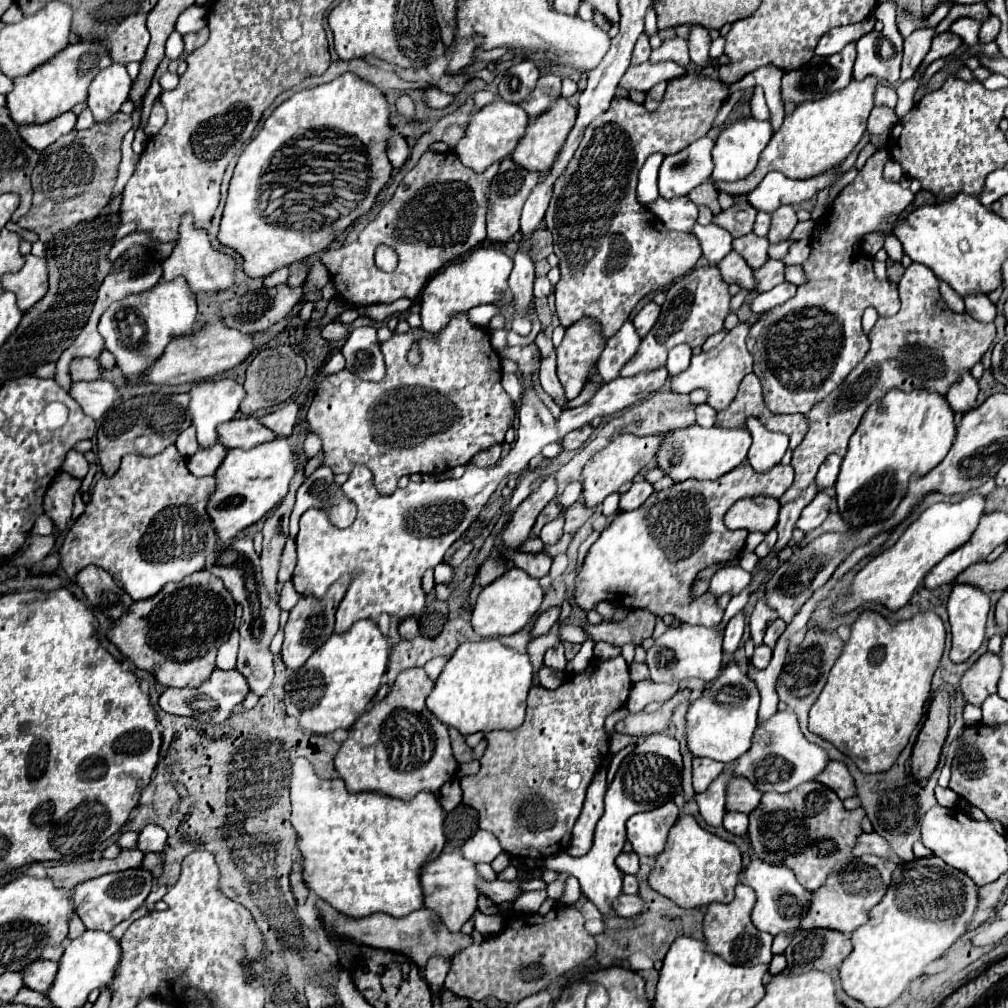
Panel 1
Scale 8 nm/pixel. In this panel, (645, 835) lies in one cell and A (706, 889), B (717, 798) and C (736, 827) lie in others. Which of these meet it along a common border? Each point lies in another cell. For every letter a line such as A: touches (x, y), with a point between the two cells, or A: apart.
A: touches (666, 838)
B: apart
C: apart

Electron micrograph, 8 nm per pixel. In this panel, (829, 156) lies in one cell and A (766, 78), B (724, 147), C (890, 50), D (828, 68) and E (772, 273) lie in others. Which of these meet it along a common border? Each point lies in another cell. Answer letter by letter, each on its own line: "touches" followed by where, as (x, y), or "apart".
A: touches (780, 125)
B: touches (753, 168)
C: touches (874, 77)
D: touches (828, 93)
E: apart

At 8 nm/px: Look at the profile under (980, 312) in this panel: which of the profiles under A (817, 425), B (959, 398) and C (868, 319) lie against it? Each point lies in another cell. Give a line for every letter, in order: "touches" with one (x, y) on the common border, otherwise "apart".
A: touches (978, 319)
B: apart
C: apart

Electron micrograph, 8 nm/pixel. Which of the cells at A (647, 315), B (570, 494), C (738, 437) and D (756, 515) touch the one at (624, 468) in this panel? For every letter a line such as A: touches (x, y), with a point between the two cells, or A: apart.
A: apart
B: touches (581, 491)
C: touches (658, 447)
D: apart

